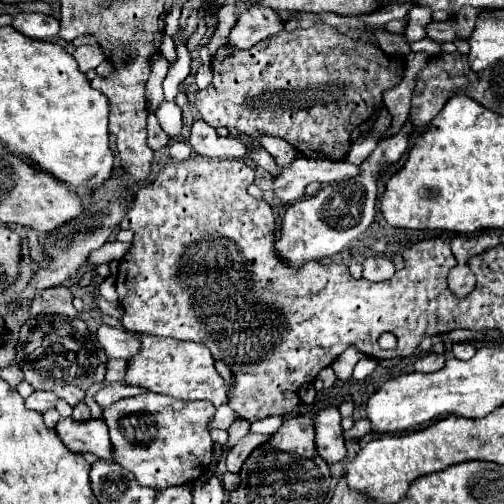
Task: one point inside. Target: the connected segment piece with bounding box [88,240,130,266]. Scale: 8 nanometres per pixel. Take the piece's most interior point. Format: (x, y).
(112, 250)

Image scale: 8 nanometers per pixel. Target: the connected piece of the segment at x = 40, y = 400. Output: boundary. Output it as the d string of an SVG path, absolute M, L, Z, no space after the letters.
M32 392L32 394L26 398L26 408L44 414L46 410L54 408L56 400L58 400L58 398L54 396L54 392Z

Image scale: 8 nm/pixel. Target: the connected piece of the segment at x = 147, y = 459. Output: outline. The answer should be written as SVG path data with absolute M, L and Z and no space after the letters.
M148 394L118 400L106 408L102 416L110 430L112 460L132 472L140 486L162 490L190 484L210 466L214 444L208 434L208 424L214 418L214 412L216 408L206 400L172 402L162 410L150 408Z

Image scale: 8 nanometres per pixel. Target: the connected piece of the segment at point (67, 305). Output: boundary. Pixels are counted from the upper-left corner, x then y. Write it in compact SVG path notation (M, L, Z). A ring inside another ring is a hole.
M52 286L46 288L42 294L38 294L32 302L28 312L32 316L36 314L64 314L64 316L78 316L78 312L72 306L72 294L64 286Z

